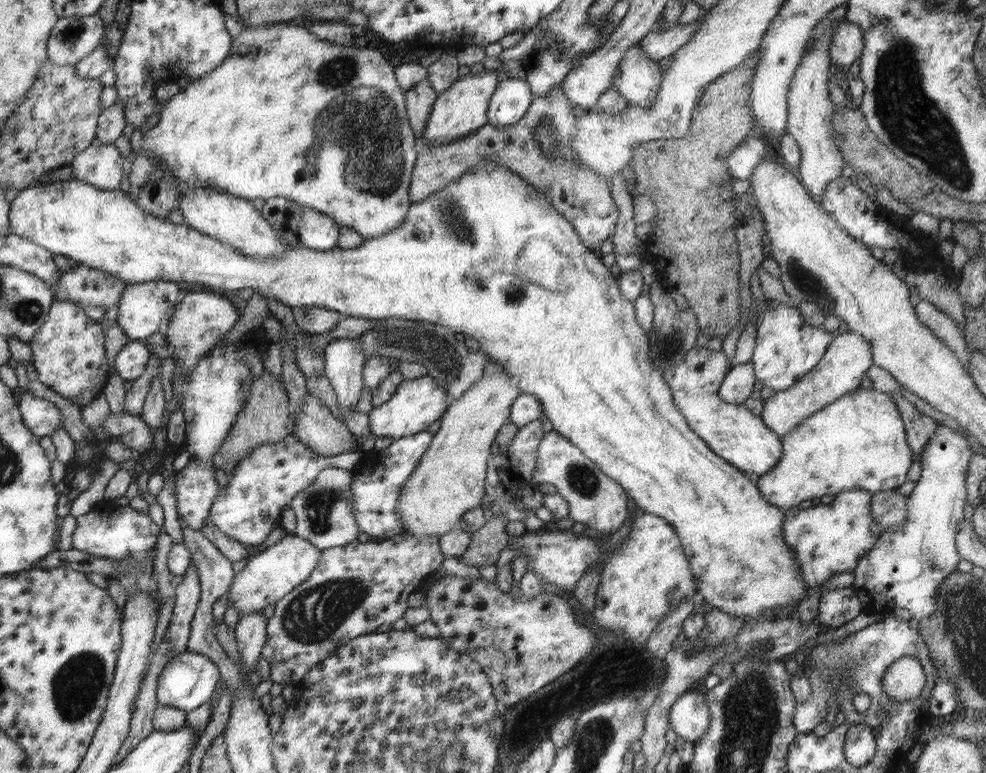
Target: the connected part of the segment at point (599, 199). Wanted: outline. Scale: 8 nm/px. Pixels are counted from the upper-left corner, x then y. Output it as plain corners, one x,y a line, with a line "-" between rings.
561,85
552,87
548,94
536,95
527,113
516,124
496,126
486,123
462,139
444,144
419,145
418,160
411,174
411,202
423,201
480,163
494,161
541,190
552,206
572,223
581,242
590,250
598,250
600,244
614,235
619,210
606,179
575,163
571,136
576,132
577,119
574,104
564,94

